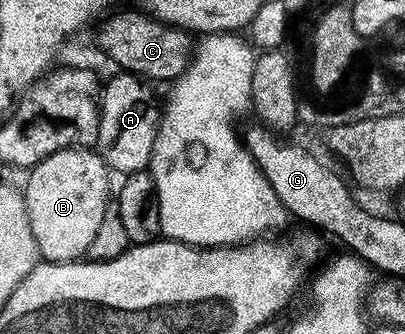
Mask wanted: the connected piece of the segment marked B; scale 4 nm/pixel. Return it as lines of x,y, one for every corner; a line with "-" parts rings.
74,148
47,156
47,160
32,167
28,174
23,197
38,255
46,262
84,259
91,240
95,240
95,232
99,232
99,224
103,224
105,211
111,206
109,167
96,149

